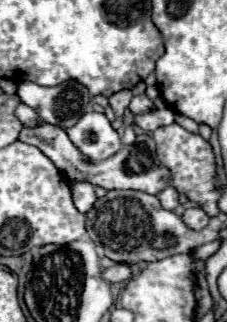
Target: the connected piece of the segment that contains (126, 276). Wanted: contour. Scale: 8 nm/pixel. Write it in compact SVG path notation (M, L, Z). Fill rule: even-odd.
M114 264L112 268L104 270L104 280L106 282L126 282L132 278L132 270L128 264Z

